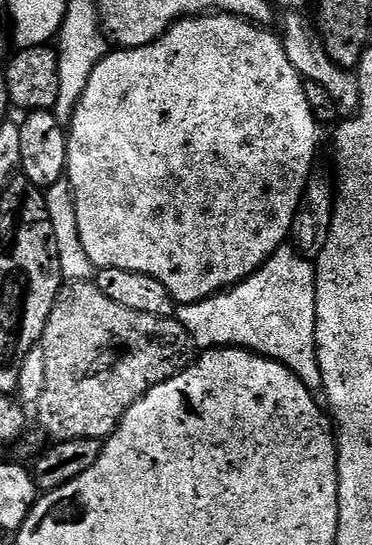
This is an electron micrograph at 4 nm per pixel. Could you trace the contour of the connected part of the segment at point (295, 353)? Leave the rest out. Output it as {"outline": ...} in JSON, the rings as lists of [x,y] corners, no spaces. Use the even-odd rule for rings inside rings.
{"outline":[[[285,244],[237,286],[229,286],[201,302],[181,305],[178,320],[197,347],[239,346],[308,376],[317,369],[315,265]]]}

